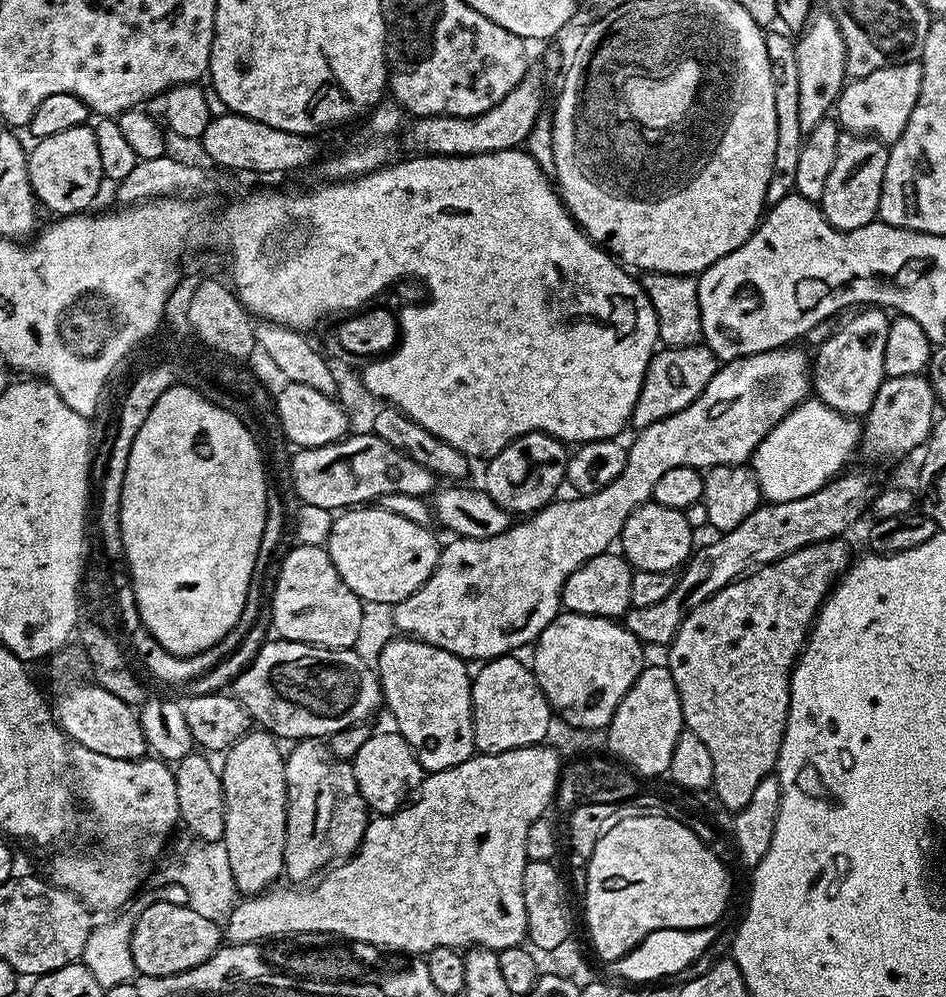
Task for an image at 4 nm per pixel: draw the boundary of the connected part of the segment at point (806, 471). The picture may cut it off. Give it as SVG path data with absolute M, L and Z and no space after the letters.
M809 398L803 404L799 404L793 412L786 414L786 418L782 418L782 422L778 422L778 426L774 426L774 430L770 430L770 434L766 434L759 449L752 454L750 467L760 483L761 497L774 504L790 502L794 498L811 496L829 480L835 480L842 472L840 460L850 459L852 451L857 451L861 443L861 429L861 425L853 417L834 411L821 400Z

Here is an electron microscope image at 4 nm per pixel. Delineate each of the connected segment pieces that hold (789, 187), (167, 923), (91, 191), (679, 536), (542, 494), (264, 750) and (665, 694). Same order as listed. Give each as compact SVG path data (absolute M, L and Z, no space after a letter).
M772 30L765 35L768 56L772 59L772 77L774 78L774 110L778 118L778 142L774 150L772 177L768 183L769 205L782 202L782 198L793 195L798 174L798 154L804 143L806 133L798 122L798 58L796 57L796 40L787 31Z
M162 901L146 907L133 926L130 940L134 966L142 976L173 976L188 972L192 968L202 966L202 962L206 962L221 947L221 925L202 918L184 902L172 905Z
M83 124L62 134L50 134L50 138L36 140L27 153L29 182L32 193L41 205L44 204L57 217L75 216L83 213L100 192L104 180L102 158L98 158L98 138L95 127Z
M649 502L635 508L626 518L618 544L624 559L632 565L633 569L676 572L681 566L687 565L688 557L694 551L692 536L694 530L690 522L686 522L681 509Z
M527 432L510 442L496 456L487 461L484 468L482 491L502 510L516 518L524 518L540 511L557 499L556 491L565 483L568 475L569 445L545 432Z
M249 730L223 753L224 768L219 769L226 802L223 842L236 891L245 897L263 893L279 881L276 879L284 876L288 795L284 773L286 756L279 746L277 737L271 732Z
M649 663L638 674L630 690L626 690L607 726L606 735L608 744L612 747L611 755L619 758L641 777L647 778L660 775L663 777L667 773L674 746L683 731L684 715L682 702L678 698L678 686L674 686L674 678L663 663Z

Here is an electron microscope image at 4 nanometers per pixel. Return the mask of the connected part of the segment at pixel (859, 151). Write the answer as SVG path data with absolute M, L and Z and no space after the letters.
M868 134L841 135L838 158L834 158L834 170L830 170L830 178L826 178L826 190L818 201L829 224L833 224L841 232L849 232L877 219L887 161L888 148L885 141Z

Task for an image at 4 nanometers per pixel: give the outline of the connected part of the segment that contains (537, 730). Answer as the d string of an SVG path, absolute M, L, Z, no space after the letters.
M515 655L497 656L479 665L472 676L472 729L481 753L505 752L539 745L548 732L554 713L536 681L531 667Z

